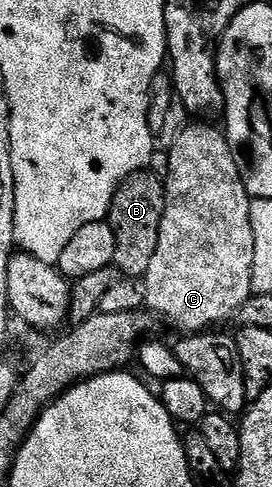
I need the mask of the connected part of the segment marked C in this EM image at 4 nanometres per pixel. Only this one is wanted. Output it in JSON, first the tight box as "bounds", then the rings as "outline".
{"bounds":[143,122,254,333],"outline":[[[189,122],[178,135],[175,143],[168,149],[168,175],[165,174],[164,198],[166,207],[163,209],[162,224],[159,227],[157,250],[150,266],[148,266],[143,279],[146,283],[146,307],[163,320],[168,319],[182,333],[207,332],[217,328],[218,325],[239,312],[241,306],[253,296],[252,279],[254,263],[254,231],[250,223],[250,207],[252,198],[246,191],[240,168],[237,165],[236,155],[229,145],[227,134],[219,127],[208,123]]]}

